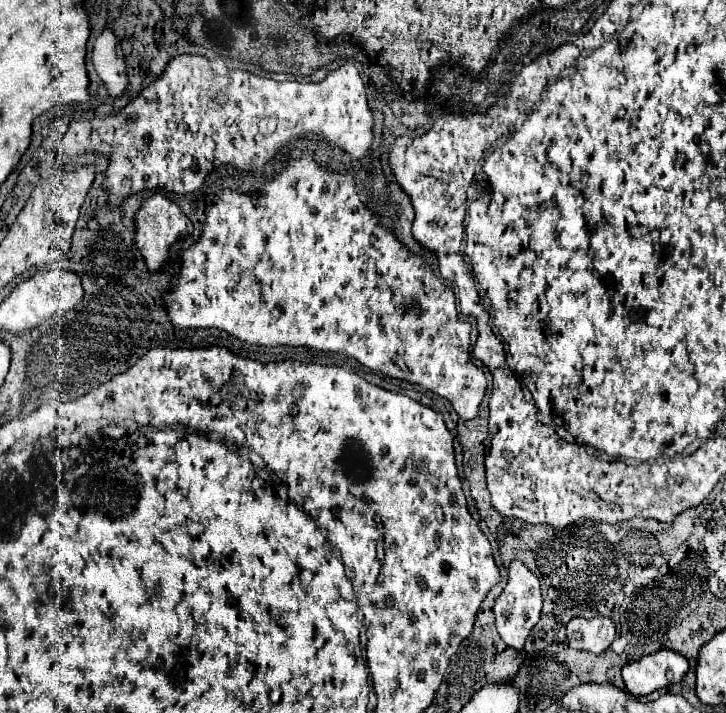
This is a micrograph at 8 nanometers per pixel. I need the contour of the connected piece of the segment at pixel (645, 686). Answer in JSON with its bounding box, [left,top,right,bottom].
[623,648,689,696]

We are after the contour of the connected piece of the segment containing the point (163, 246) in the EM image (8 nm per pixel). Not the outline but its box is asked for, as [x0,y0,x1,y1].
[135,192,193,272]

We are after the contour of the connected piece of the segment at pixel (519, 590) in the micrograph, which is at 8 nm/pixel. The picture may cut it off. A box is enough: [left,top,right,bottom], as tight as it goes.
[493,560,543,650]

